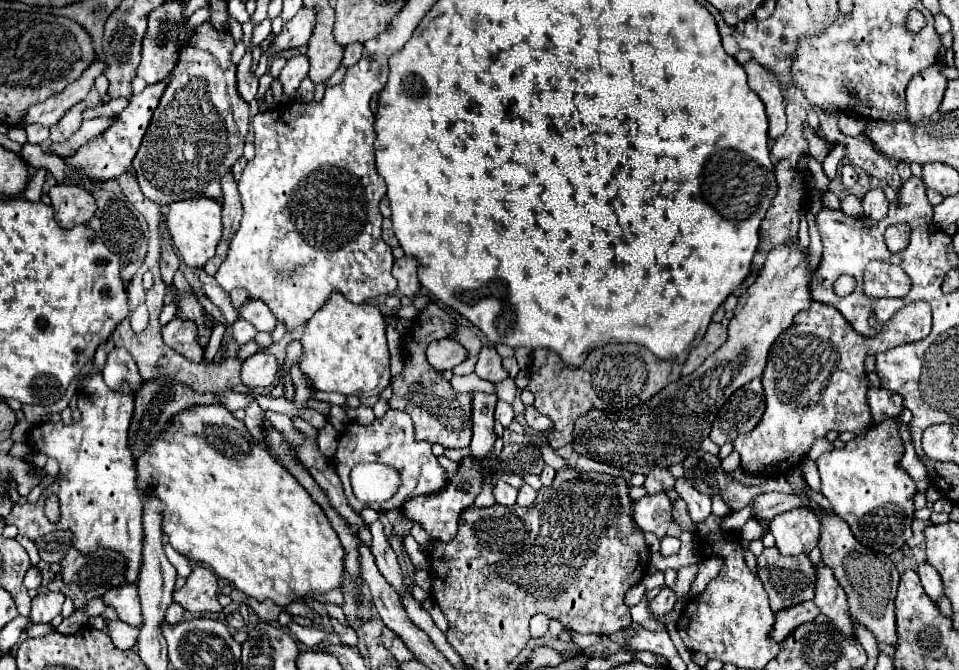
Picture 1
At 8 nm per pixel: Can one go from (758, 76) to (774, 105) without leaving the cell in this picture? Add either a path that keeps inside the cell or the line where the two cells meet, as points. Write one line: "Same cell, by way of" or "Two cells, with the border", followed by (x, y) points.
Same cell, by way of (769, 89)

